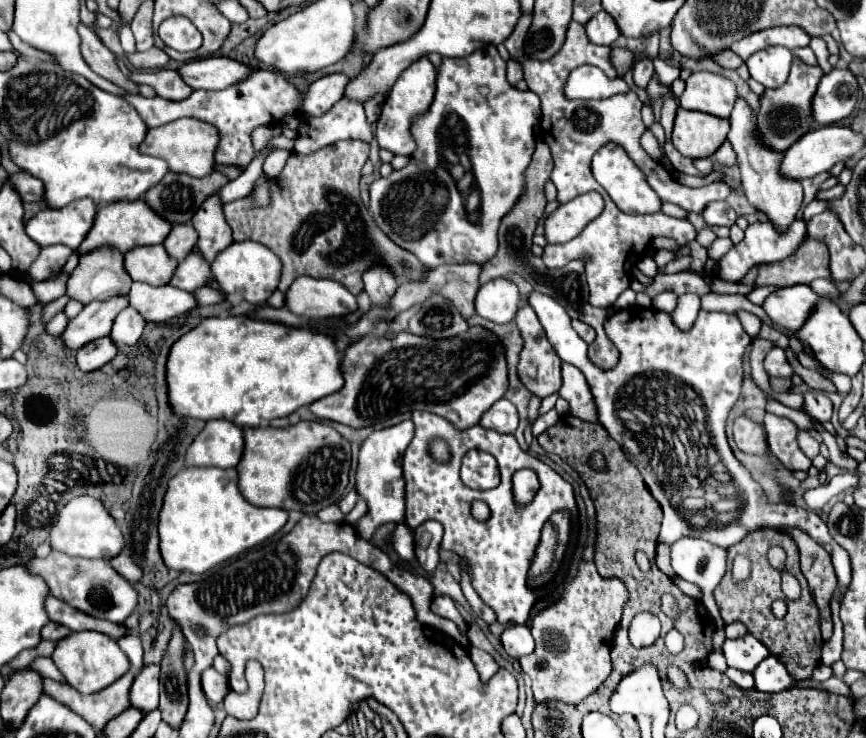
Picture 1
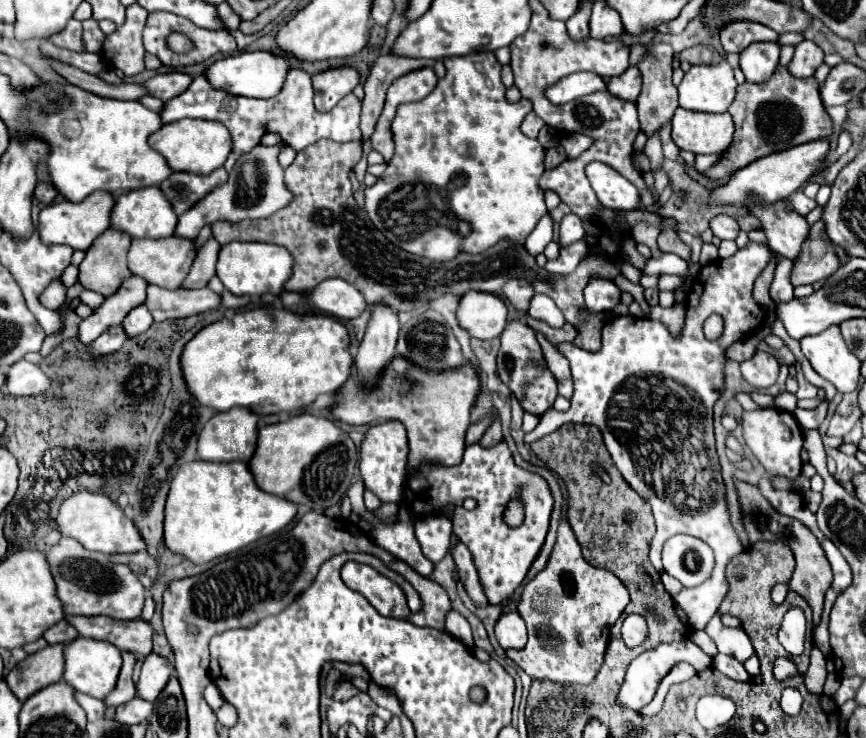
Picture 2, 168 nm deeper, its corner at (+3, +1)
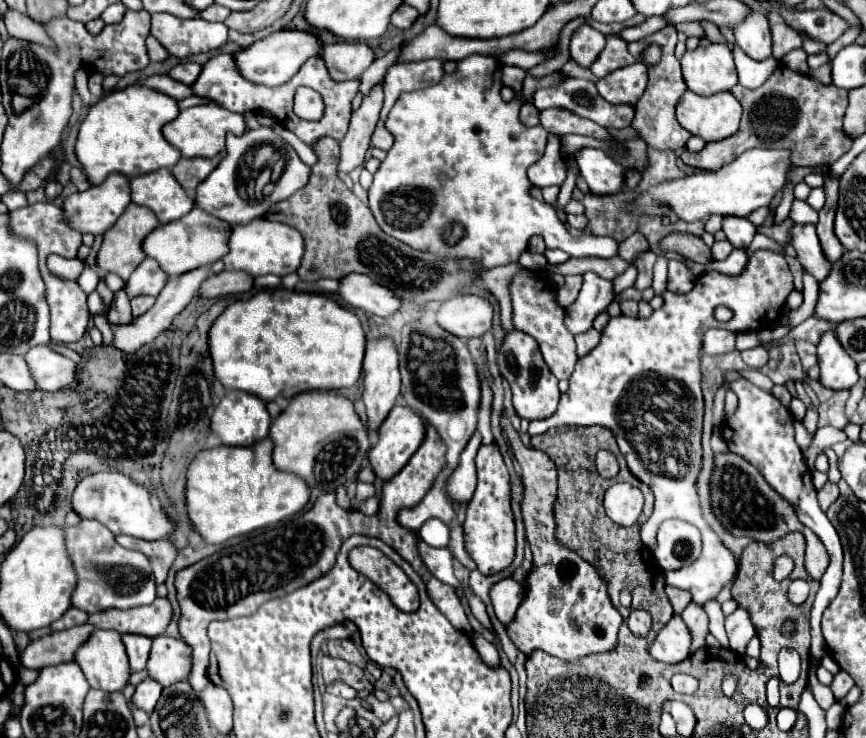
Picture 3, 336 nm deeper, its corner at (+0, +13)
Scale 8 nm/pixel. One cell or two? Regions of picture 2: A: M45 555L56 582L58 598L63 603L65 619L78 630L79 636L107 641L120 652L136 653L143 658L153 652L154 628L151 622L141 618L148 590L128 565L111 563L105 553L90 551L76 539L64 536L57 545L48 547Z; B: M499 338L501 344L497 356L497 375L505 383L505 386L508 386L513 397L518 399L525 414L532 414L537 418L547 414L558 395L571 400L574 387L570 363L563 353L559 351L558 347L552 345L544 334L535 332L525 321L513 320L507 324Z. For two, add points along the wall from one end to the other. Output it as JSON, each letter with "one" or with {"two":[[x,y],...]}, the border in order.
{"A":{"two":[[65,616],[107,615],[113,619],[140,618]]},"B":{"two":[[536,332],[535,338],[543,354],[545,365],[555,381],[559,394]]}}

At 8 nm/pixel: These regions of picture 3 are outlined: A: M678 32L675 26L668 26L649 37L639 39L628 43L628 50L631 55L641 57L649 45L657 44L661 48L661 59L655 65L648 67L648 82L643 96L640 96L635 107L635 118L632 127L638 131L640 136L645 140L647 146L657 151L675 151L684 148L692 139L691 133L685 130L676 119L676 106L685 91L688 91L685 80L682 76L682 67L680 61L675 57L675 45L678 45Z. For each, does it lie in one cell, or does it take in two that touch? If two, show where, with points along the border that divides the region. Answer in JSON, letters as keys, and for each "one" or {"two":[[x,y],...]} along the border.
{"A":"one"}

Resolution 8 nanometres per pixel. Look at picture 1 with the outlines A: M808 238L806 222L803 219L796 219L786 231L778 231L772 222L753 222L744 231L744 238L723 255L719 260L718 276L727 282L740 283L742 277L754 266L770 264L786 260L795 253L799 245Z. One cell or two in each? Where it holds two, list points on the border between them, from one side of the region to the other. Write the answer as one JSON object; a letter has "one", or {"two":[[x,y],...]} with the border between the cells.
{"A":"one"}

